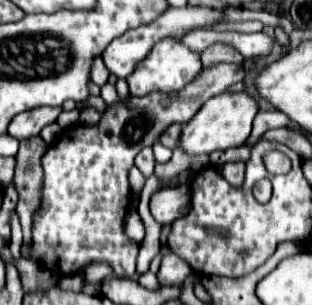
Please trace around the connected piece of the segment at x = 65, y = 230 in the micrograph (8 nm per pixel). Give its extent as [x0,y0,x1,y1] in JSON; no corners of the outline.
[29,64,245,278]

